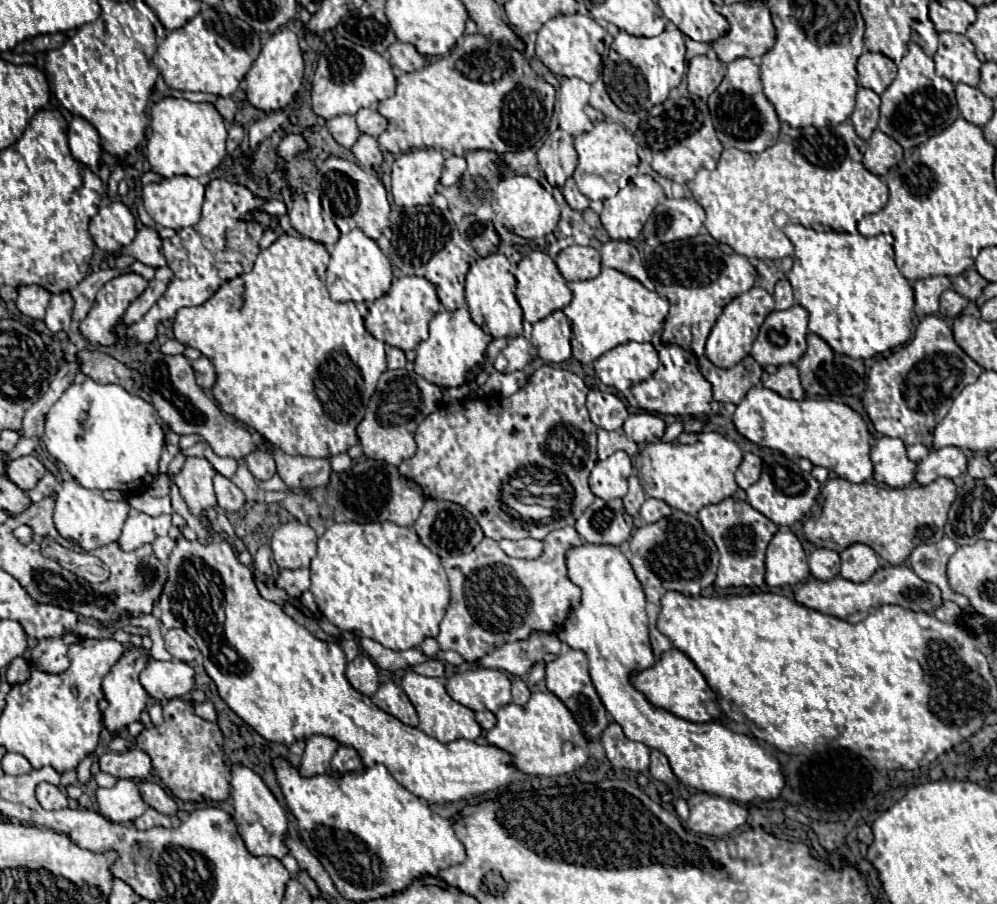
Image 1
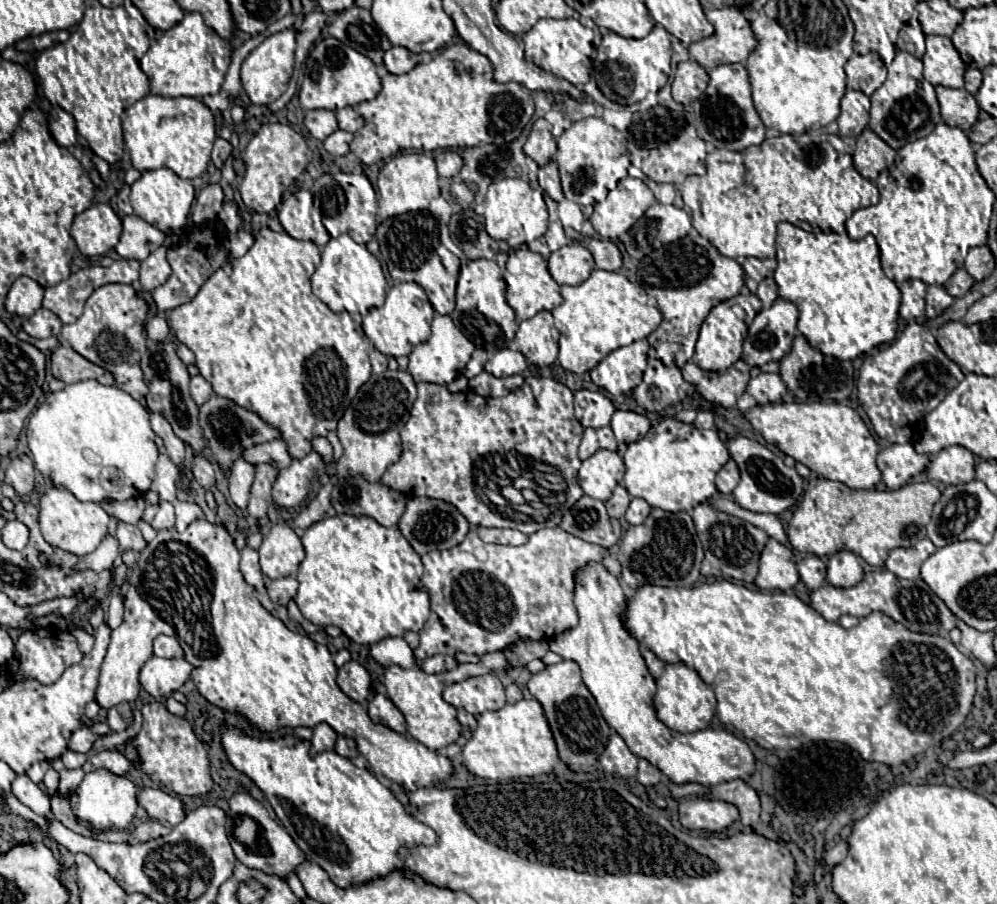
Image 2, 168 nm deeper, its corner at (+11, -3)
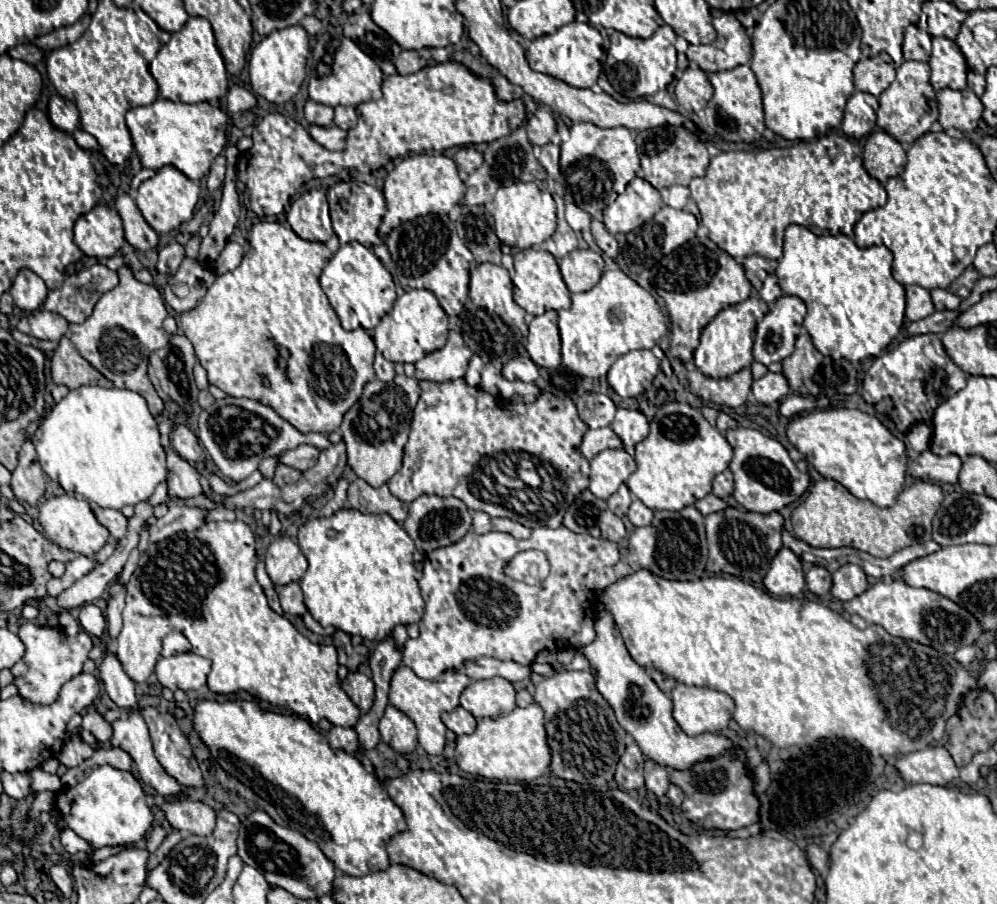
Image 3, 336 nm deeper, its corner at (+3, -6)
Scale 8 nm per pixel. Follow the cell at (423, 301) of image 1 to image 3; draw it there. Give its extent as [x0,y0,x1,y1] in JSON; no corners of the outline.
[374,290,448,362]

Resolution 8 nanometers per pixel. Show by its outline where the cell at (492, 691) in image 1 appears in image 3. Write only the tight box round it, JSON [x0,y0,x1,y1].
[460,678,516,718]

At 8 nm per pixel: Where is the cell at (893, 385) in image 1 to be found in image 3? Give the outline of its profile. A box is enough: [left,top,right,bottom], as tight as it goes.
[862,334,968,432]

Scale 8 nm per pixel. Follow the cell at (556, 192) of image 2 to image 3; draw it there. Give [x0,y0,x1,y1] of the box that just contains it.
[540,142,560,178]

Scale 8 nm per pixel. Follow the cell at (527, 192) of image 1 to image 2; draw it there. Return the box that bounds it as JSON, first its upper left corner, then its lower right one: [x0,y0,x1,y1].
[486,179,548,247]

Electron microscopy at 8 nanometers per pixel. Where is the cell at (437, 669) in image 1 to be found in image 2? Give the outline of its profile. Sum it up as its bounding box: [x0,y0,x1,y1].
[422,655,456,673]

